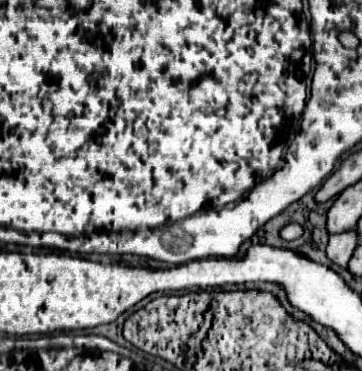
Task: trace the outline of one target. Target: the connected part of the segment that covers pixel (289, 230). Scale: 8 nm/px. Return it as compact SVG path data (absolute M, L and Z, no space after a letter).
M291 223L291 225L285 225L279 235L281 235L283 241L295 241L295 239L299 239L303 235L303 227L297 225L297 223Z

